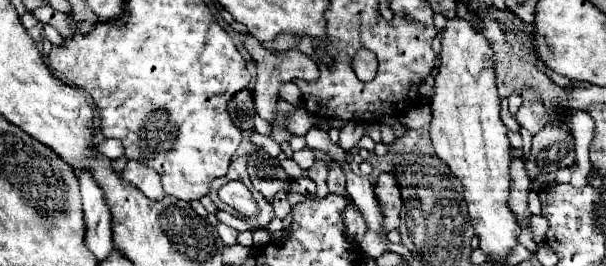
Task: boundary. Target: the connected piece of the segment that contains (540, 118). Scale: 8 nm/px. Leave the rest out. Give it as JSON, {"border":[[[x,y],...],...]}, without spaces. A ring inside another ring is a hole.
{"border":[[[524,102],[522,108],[518,110],[516,120],[530,134],[536,134],[536,132],[540,132],[550,122],[550,116],[548,116],[548,112],[544,110],[542,104],[538,104],[538,102]]]}

